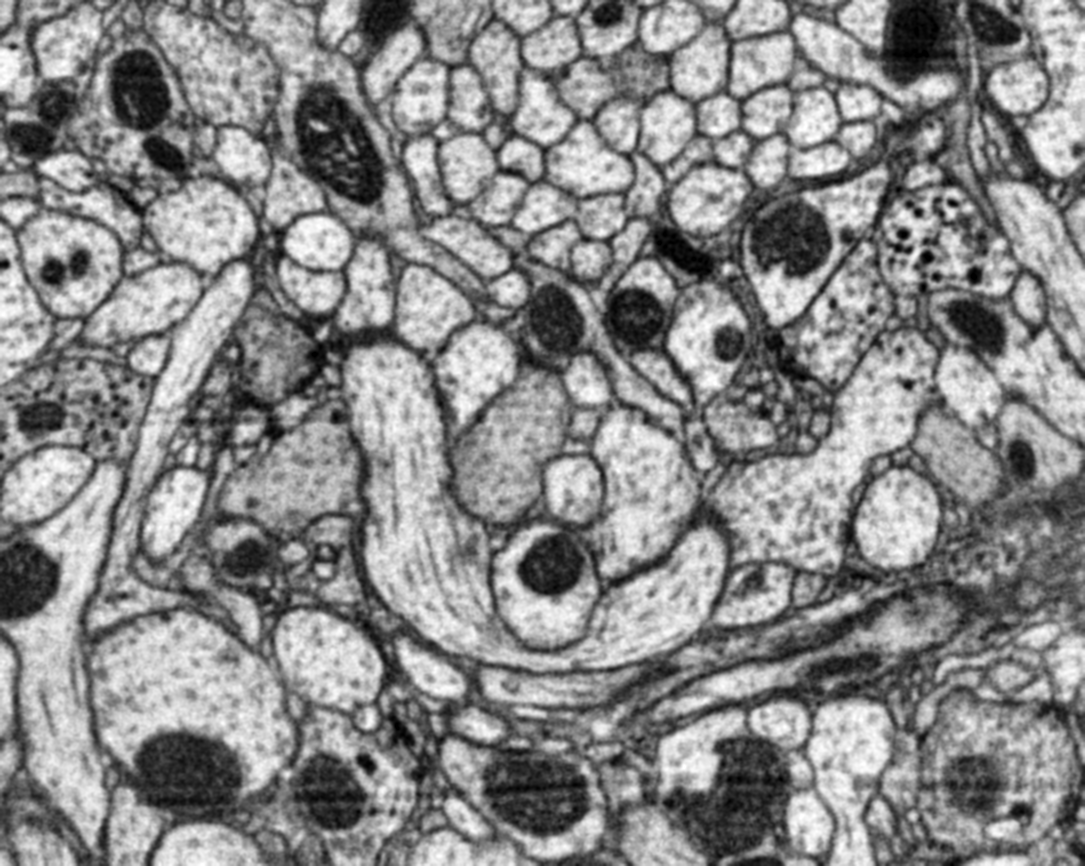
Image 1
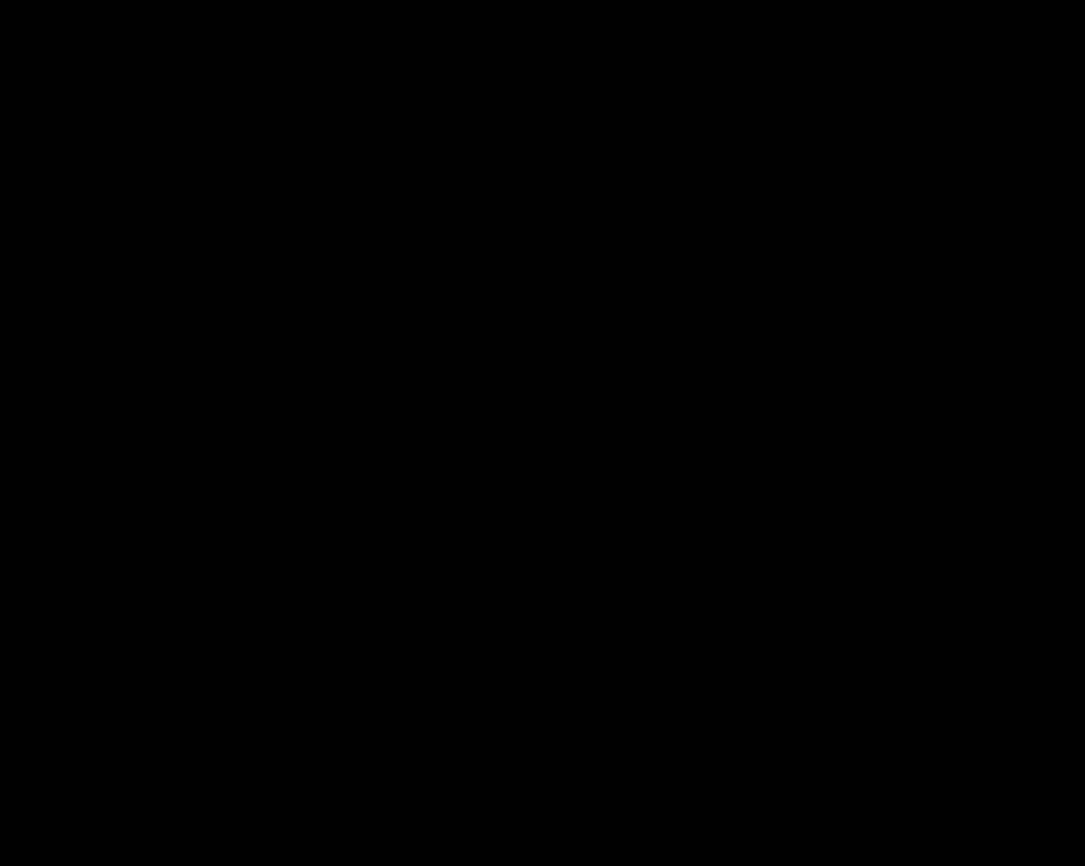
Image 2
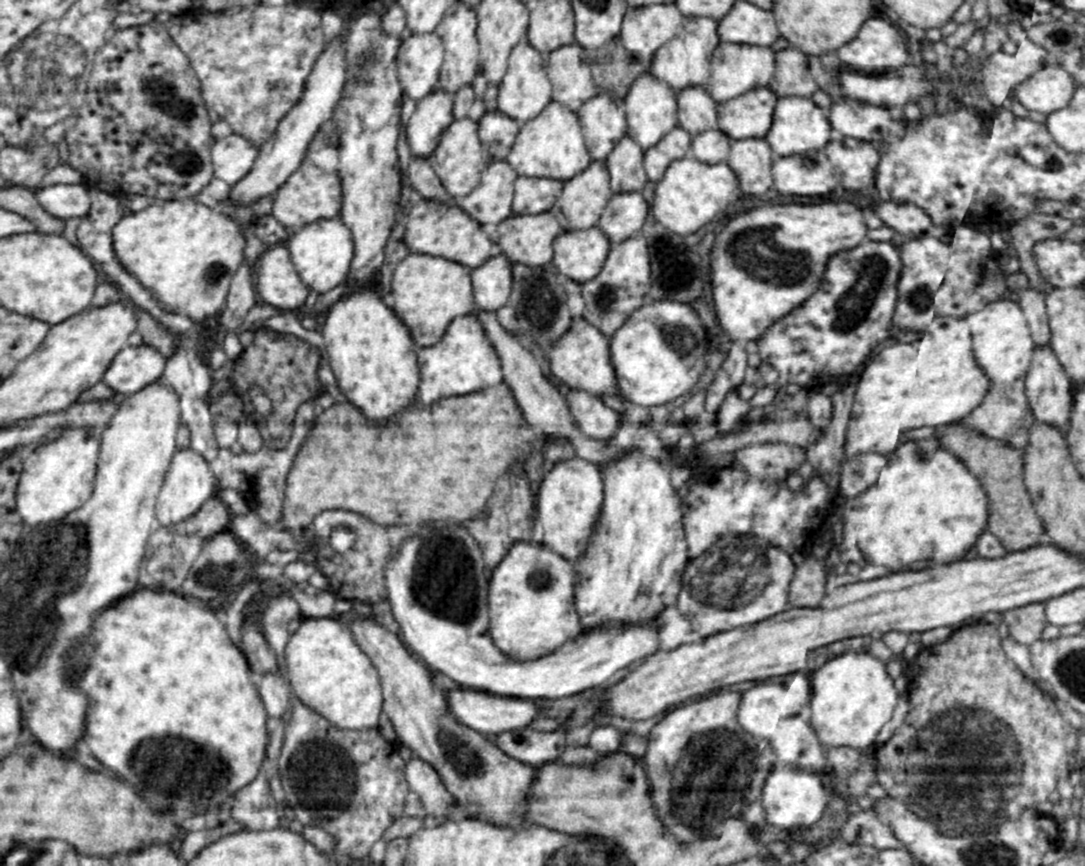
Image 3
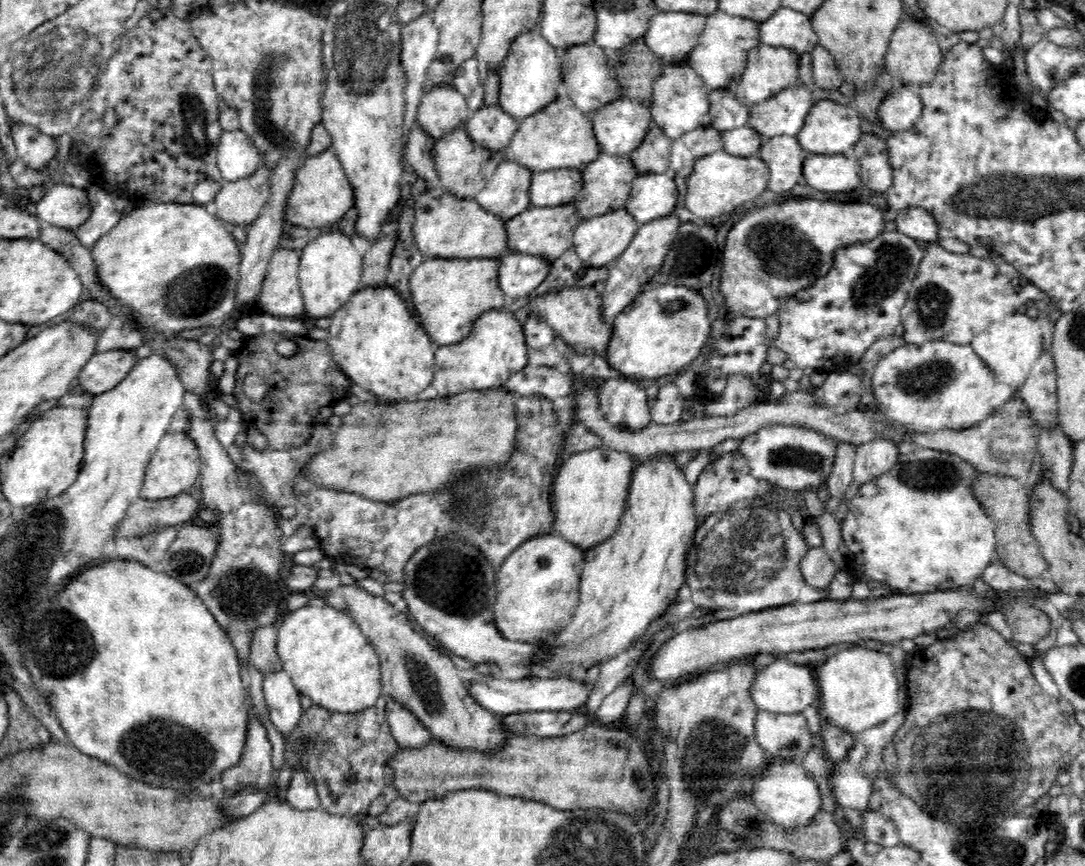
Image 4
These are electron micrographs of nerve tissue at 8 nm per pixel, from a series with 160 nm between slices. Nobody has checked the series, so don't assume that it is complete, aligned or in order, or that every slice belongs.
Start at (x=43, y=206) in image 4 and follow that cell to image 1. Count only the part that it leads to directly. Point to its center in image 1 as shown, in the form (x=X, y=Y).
(x=74, y=171)

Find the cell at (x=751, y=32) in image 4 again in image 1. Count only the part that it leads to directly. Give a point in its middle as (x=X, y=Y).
(x=700, y=69)

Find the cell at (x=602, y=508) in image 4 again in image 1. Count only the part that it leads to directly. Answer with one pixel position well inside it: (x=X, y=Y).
(x=574, y=485)

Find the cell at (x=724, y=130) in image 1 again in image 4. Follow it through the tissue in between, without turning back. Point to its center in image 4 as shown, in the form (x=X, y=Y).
(x=728, y=112)

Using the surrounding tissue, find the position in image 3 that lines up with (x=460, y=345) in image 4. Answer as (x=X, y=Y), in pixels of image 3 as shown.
(x=442, y=342)

